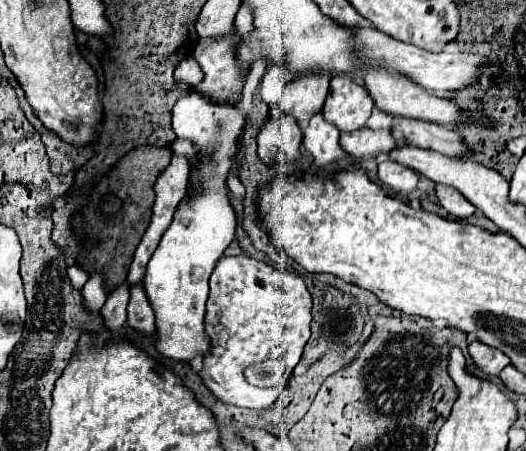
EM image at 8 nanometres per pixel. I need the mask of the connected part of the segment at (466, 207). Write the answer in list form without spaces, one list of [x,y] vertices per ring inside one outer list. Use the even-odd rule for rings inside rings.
[[[435,185],[435,197],[437,203],[457,219],[467,219],[475,213],[475,207],[457,189],[451,189],[447,185]]]

